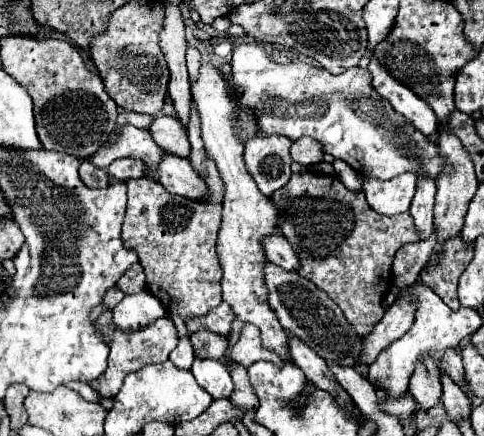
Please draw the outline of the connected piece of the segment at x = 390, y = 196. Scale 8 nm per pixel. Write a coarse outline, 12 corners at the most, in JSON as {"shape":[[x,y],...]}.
{"shape":[[416,174],[392,180],[364,176],[372,210],[386,216],[408,212]]}

